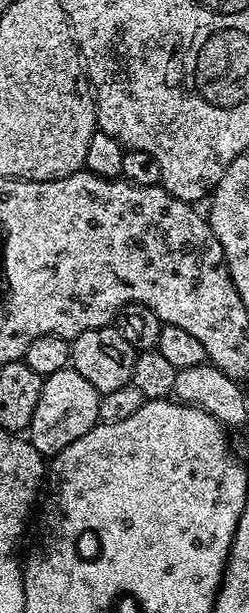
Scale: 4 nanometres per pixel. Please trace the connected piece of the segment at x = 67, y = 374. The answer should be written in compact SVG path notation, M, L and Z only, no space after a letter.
M66 368L44 378L39 392L39 404L35 404L35 416L27 431L29 443L43 456L63 452L67 444L75 444L79 436L87 436L99 421L101 395L79 372Z

